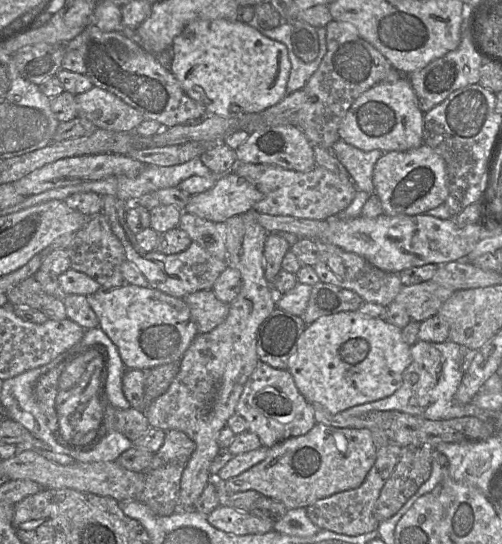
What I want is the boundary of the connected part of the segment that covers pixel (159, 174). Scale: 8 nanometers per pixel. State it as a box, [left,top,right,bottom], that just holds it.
[116,158,212,203]

